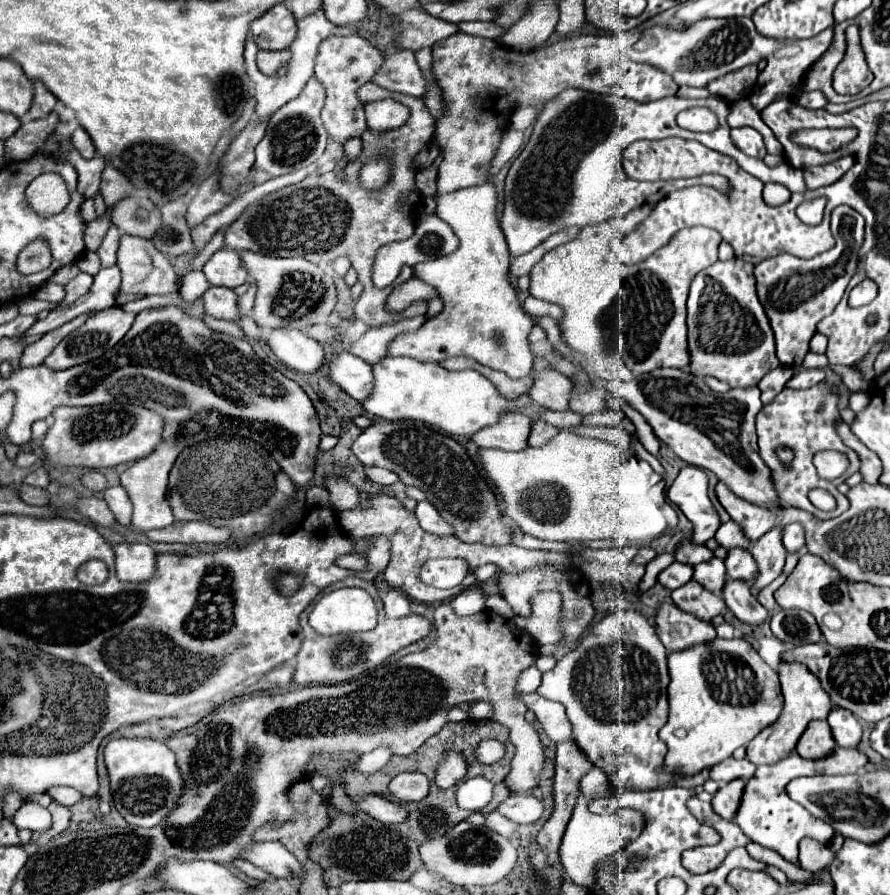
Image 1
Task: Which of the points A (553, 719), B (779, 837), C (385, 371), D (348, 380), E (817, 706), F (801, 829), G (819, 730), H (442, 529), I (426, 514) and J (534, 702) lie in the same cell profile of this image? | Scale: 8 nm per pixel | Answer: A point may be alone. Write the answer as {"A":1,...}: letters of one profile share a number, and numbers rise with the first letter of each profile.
{"A":1,"B":2,"C":3,"D":4,"E":5,"F":2,"G":6,"H":7,"I":7,"J":1}

